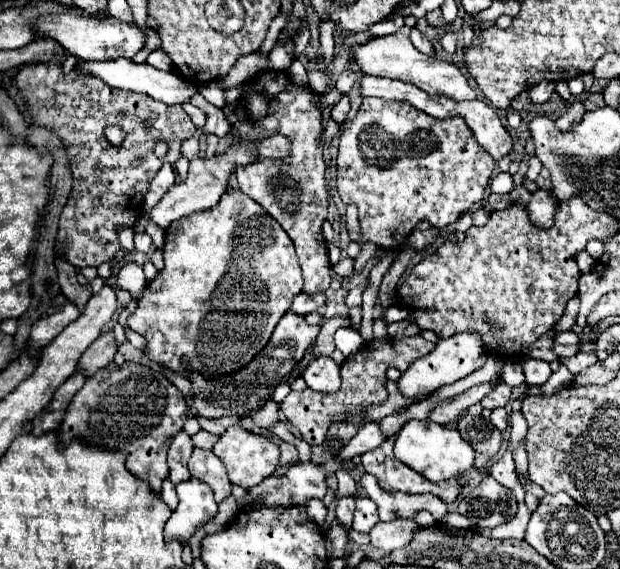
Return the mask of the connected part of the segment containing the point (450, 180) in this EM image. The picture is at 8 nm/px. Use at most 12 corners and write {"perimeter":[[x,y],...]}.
{"perimeter":[[364,97],[338,145],[362,237],[484,205],[496,167],[462,117]]}

